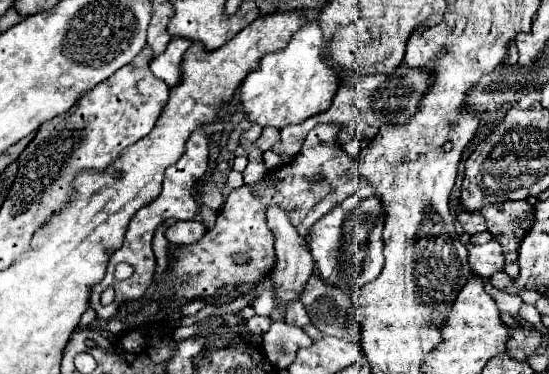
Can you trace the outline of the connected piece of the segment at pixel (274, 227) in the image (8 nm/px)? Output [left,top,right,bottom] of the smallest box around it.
[266,204,314,320]

